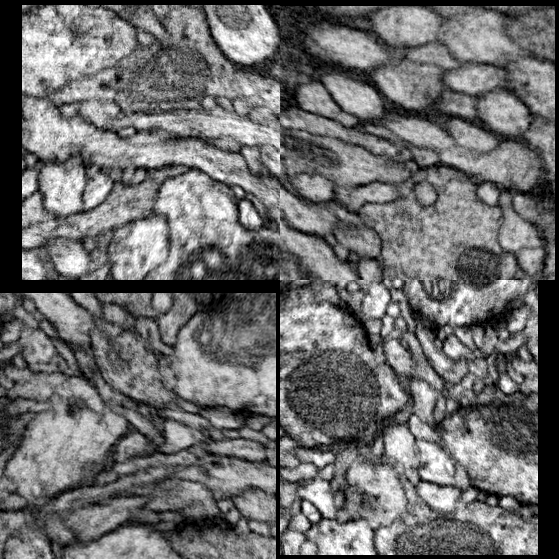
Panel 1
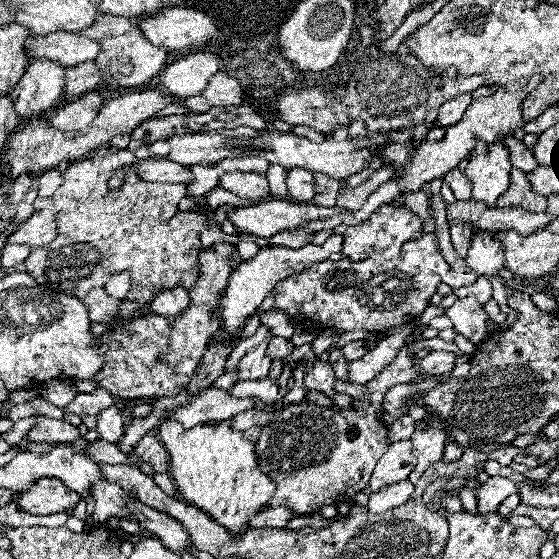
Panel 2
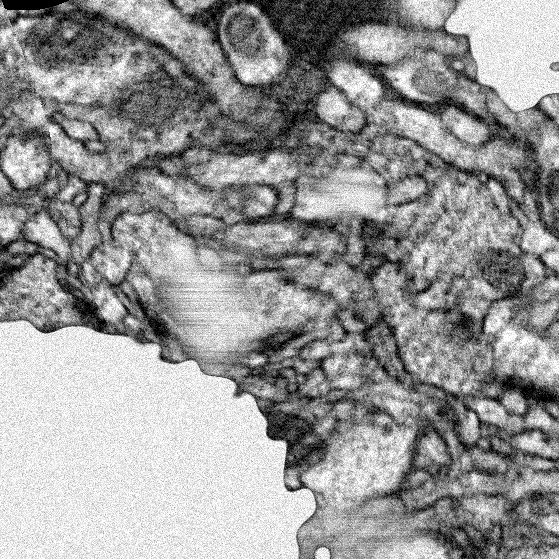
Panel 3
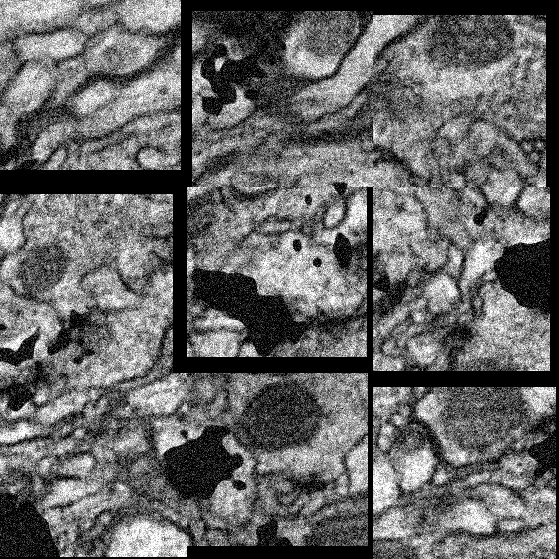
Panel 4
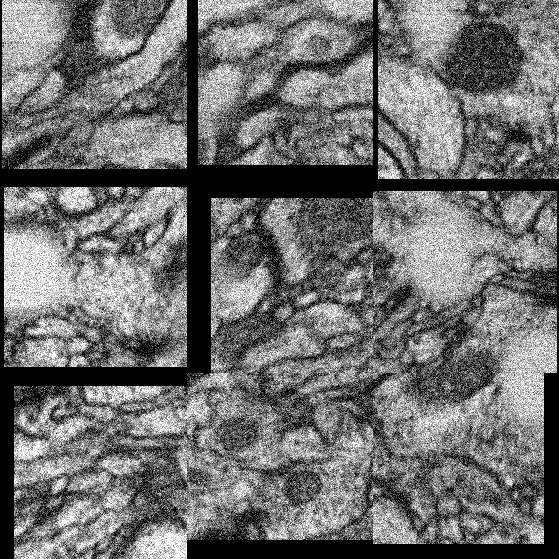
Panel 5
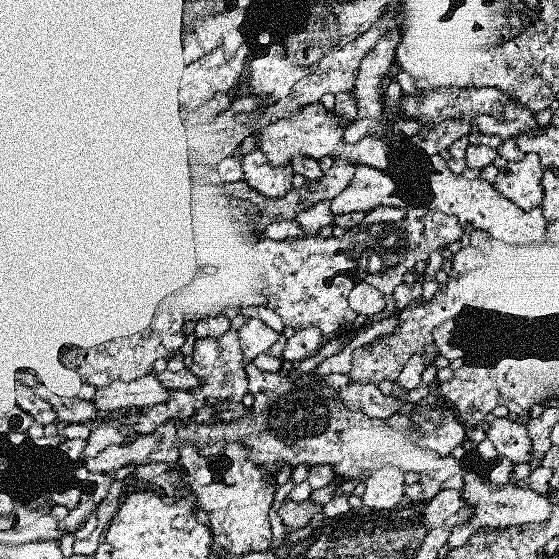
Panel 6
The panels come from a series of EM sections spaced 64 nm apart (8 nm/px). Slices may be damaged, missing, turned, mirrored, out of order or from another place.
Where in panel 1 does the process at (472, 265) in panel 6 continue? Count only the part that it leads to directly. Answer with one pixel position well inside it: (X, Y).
(376, 302)

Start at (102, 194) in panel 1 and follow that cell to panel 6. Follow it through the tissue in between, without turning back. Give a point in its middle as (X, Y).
(478, 157)

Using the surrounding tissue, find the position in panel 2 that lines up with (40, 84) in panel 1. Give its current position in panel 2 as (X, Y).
(513, 67)

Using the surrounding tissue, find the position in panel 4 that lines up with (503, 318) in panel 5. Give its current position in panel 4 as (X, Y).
(506, 326)

